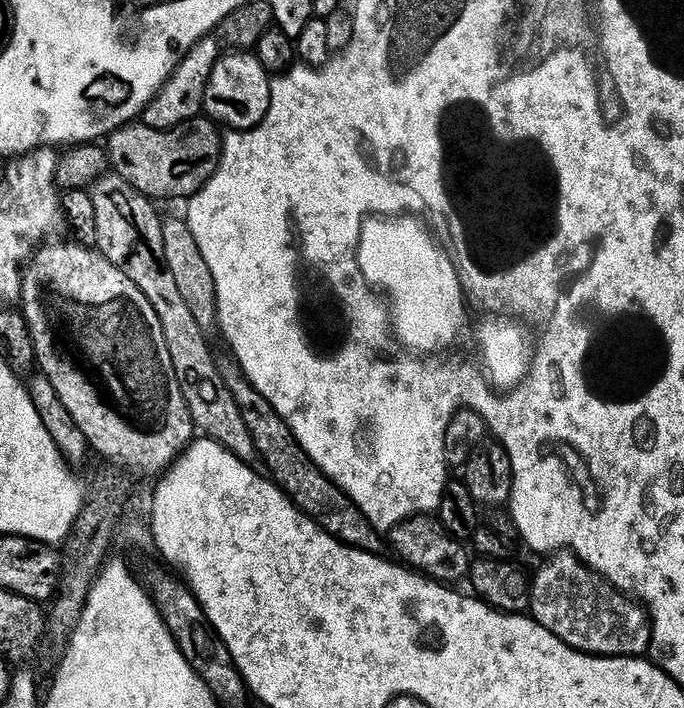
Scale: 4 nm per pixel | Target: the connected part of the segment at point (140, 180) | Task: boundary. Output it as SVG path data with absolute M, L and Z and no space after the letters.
M197 118L174 129L151 129L143 122L125 124L106 142L109 163L115 175L153 201L191 198L204 187L220 165L221 133L208 118Z

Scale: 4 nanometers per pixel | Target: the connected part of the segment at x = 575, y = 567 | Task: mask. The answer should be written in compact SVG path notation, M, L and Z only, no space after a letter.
M569 552L553 555L532 580L532 618L572 649L592 656L643 657L651 649L647 611Z

